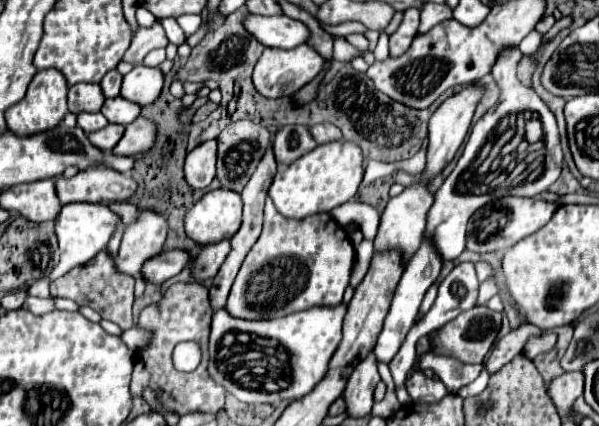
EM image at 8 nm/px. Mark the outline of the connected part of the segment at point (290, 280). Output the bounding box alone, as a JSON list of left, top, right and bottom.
[226,198,354,320]

